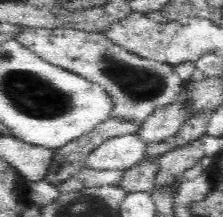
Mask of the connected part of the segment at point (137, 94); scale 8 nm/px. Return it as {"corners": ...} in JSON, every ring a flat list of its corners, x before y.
{"corners":[[68,28,25,29,16,40,47,62,93,82,102,83,118,103,119,118,145,121,159,107,171,104,184,82,173,64,135,54,115,42,110,35,99,31]]}

